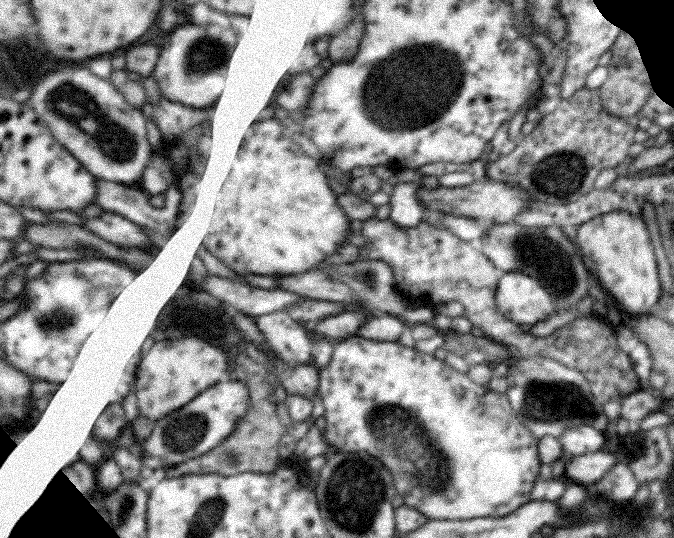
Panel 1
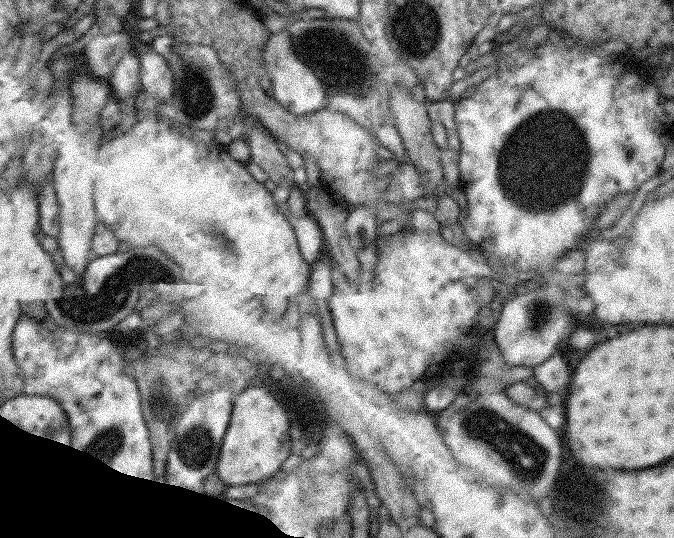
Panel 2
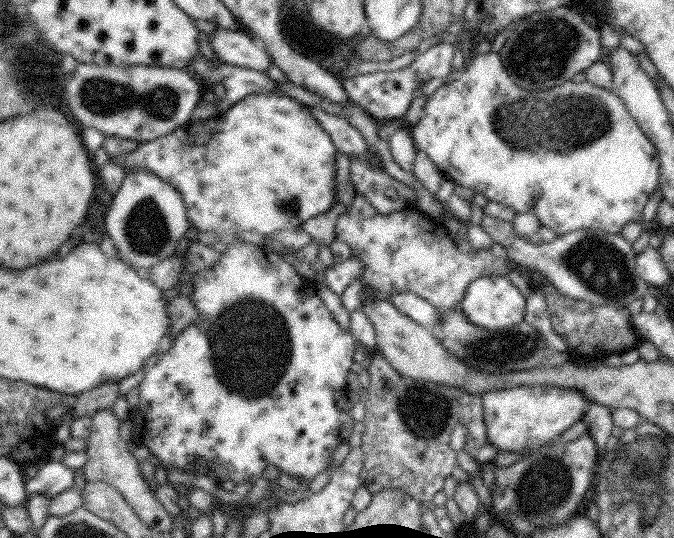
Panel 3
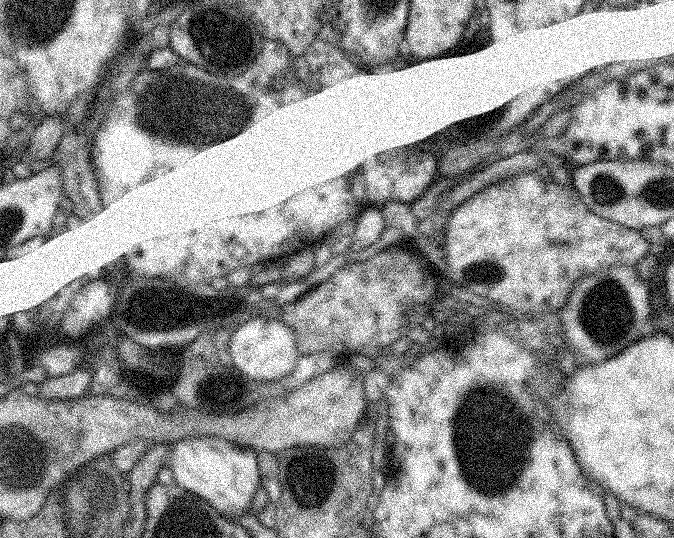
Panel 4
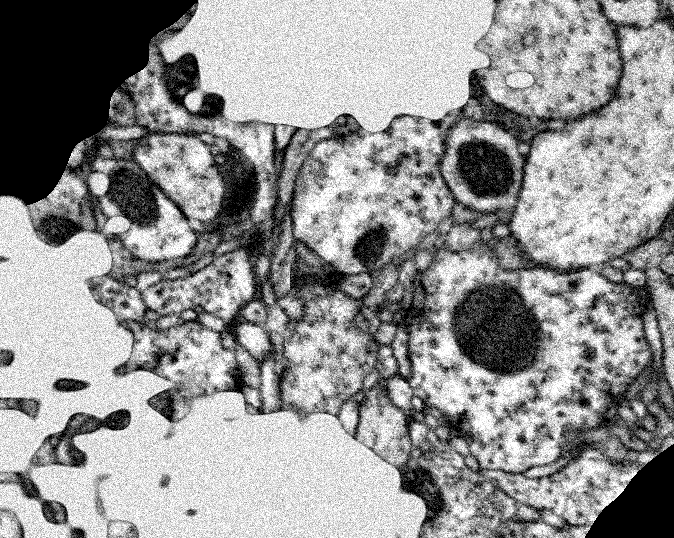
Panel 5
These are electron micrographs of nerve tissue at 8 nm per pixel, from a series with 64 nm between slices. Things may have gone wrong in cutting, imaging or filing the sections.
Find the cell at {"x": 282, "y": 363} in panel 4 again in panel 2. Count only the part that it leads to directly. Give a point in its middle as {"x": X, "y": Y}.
{"x": 296, "y": 87}

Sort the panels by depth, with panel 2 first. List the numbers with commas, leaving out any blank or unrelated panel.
2, 1, 3, 5, 4

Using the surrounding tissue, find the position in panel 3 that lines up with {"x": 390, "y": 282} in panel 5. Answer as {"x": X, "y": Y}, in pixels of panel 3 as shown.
{"x": 294, "y": 243}

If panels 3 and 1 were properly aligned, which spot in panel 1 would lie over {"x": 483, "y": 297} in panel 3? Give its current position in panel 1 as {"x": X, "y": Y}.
{"x": 508, "y": 291}

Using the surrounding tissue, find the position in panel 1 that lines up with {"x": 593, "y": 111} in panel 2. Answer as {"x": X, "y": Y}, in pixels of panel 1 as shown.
{"x": 452, "y": 31}

